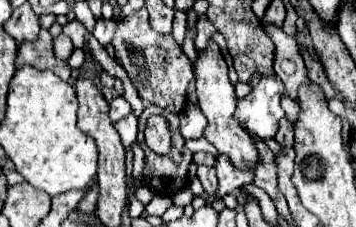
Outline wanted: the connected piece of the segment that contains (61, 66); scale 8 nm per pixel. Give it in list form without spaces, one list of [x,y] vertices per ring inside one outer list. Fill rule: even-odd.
[[[42,29],[40,35],[34,41],[20,43],[16,67],[24,67],[24,65],[32,65],[32,67],[38,67],[38,69],[50,69],[64,81],[68,81],[68,77],[70,77],[68,63],[54,57],[52,35],[50,35],[48,29]]]

